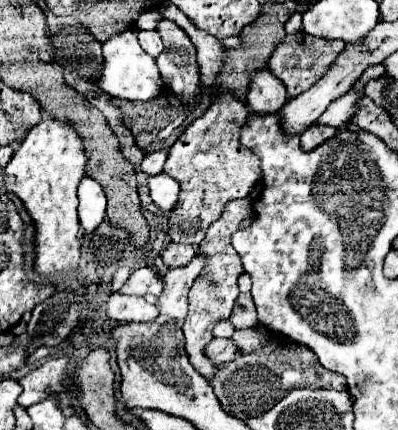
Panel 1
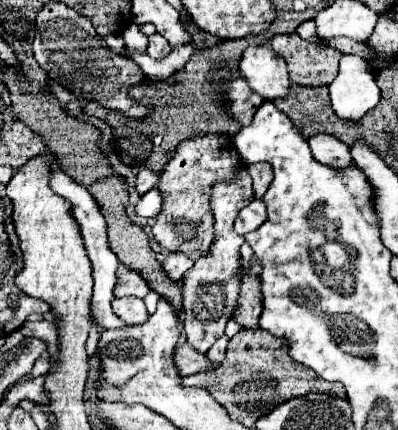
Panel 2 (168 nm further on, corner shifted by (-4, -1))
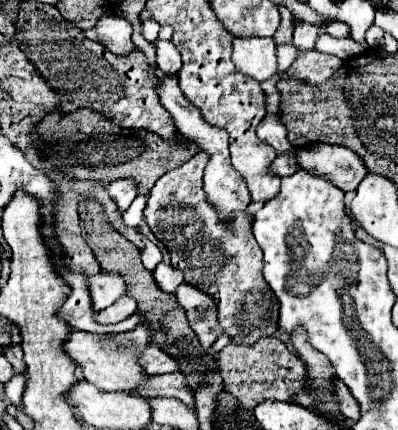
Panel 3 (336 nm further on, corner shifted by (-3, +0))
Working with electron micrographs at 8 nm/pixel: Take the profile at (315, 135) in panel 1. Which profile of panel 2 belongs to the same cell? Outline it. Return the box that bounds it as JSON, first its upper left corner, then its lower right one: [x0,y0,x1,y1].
[309,134,353,168]

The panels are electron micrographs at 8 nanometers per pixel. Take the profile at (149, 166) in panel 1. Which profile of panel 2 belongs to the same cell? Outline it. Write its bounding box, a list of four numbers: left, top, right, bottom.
[135,168,159,196]

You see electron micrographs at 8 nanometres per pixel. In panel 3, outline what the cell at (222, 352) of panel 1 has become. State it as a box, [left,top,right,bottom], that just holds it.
[142,345,180,375]

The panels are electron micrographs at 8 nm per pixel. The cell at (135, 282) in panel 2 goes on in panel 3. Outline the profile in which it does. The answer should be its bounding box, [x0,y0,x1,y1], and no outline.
[90,271,126,311]

